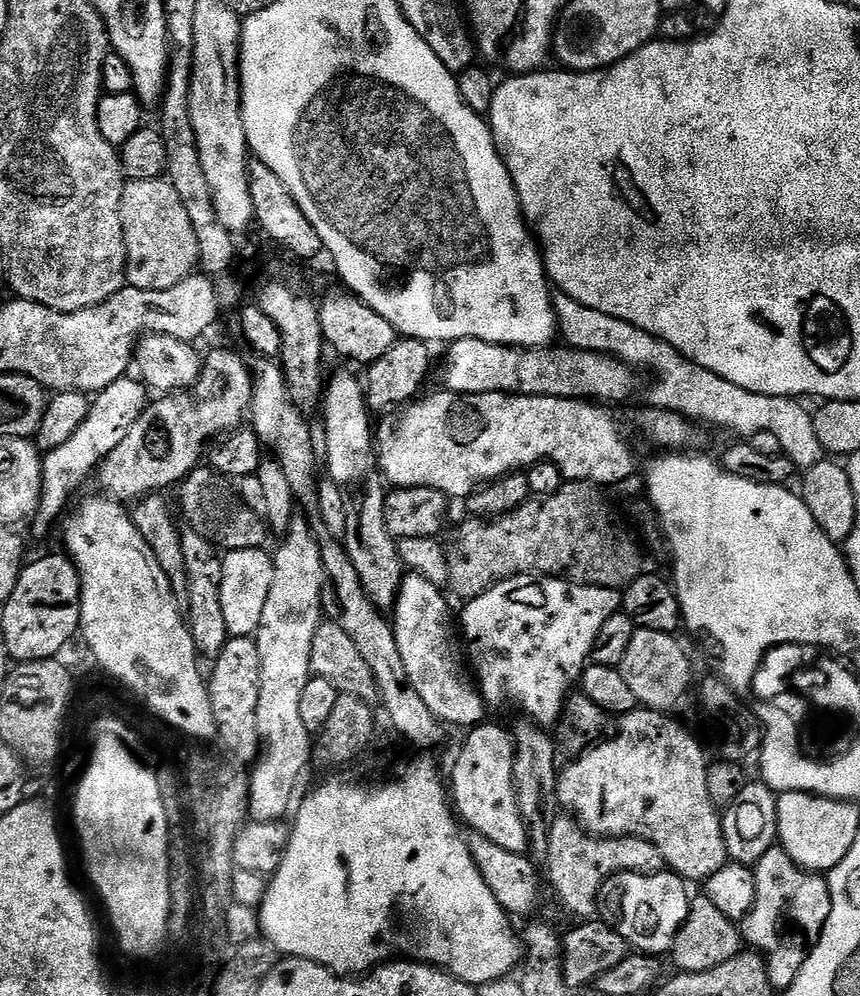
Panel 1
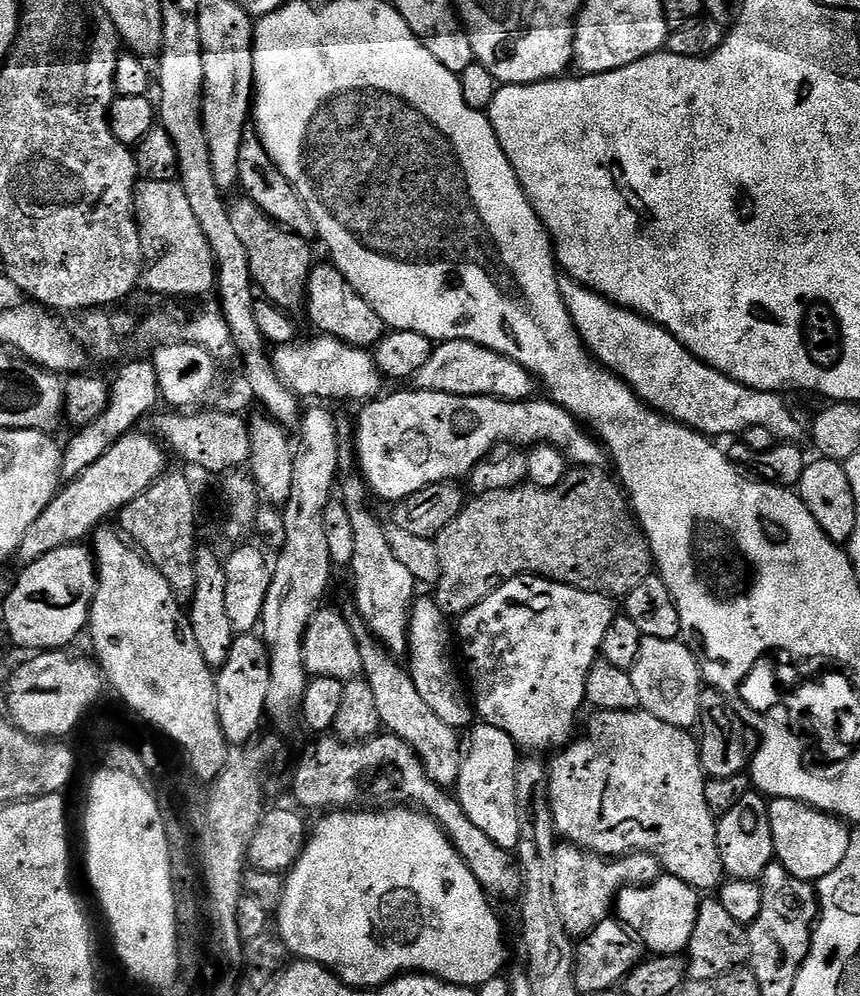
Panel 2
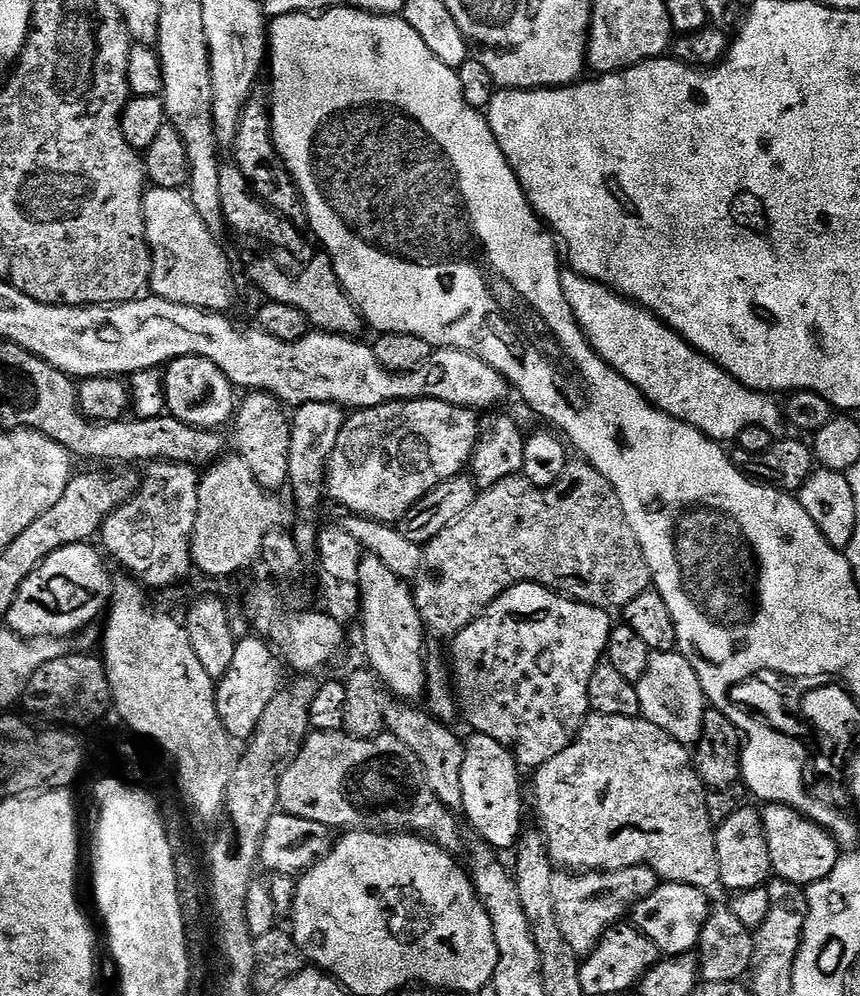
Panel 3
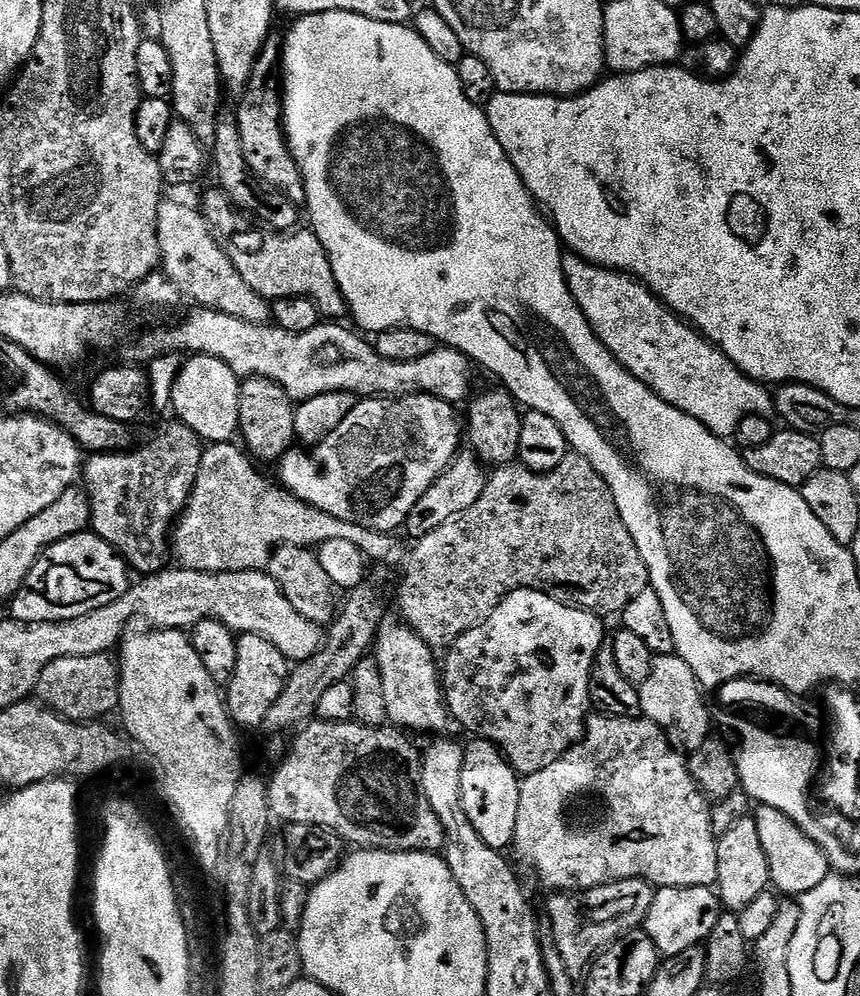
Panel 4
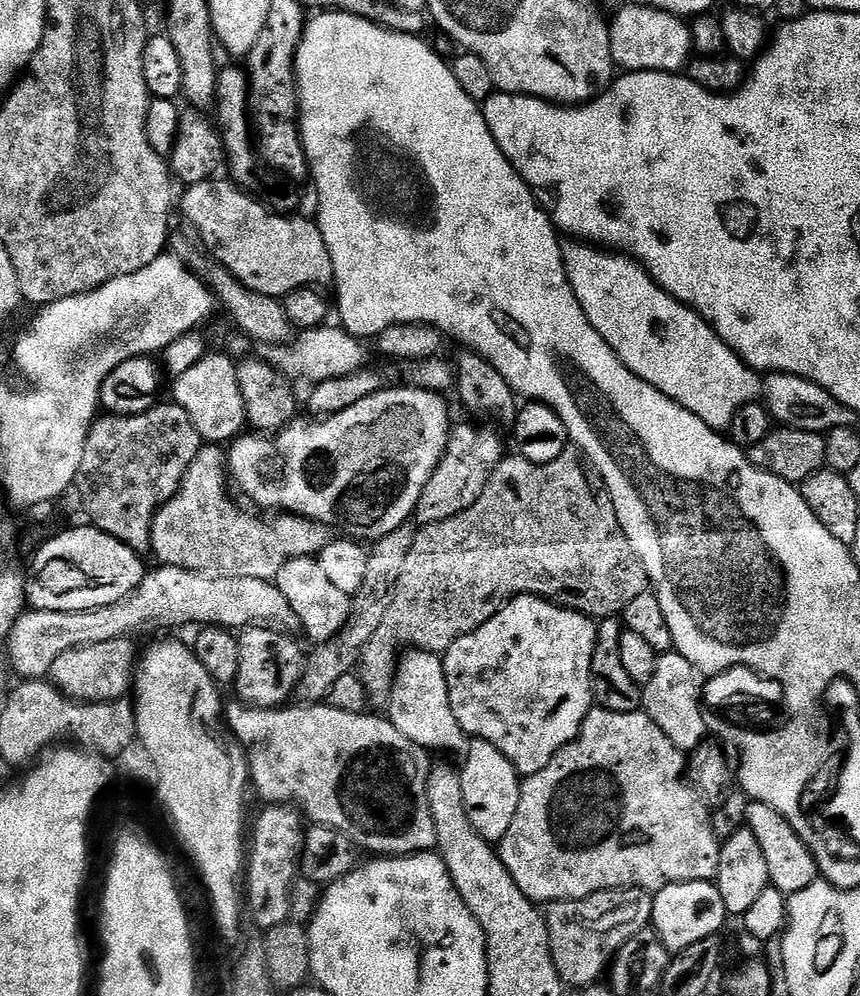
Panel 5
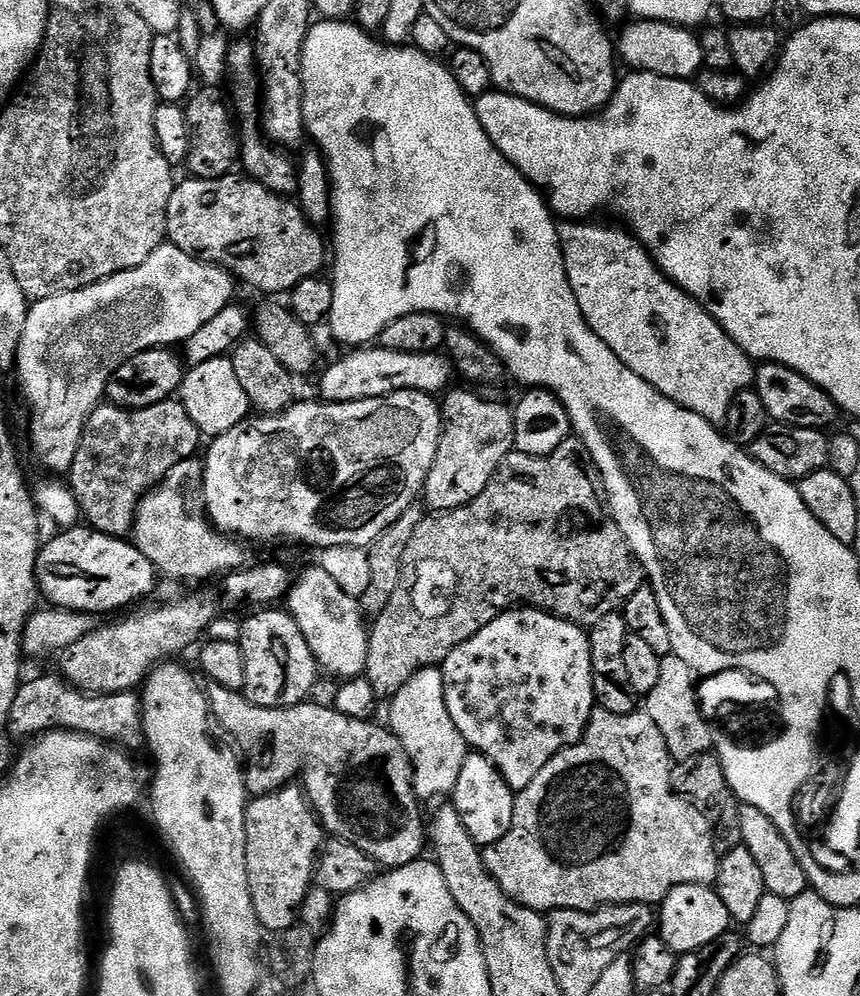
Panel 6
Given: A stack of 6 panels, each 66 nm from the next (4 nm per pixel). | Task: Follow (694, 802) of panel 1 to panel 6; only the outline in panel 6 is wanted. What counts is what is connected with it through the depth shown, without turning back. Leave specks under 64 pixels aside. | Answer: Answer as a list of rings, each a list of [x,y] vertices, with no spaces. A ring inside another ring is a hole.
[[[597,707],[592,717],[588,720],[588,727],[584,730],[584,736],[577,744],[571,744],[569,748],[563,748],[542,770],[538,770],[538,778],[526,786],[526,790],[516,796],[514,806],[514,818],[512,825],[502,839],[496,844],[489,844],[483,849],[484,866],[489,874],[498,882],[504,893],[514,898],[522,906],[532,908],[535,912],[547,914],[559,908],[570,910],[582,910],[592,912],[595,908],[602,908],[606,904],[646,904],[659,905],[661,900],[672,888],[683,884],[715,885],[716,875],[720,869],[720,857],[714,850],[714,827],[711,819],[707,820],[705,813],[696,805],[691,804],[683,796],[677,796],[672,790],[672,769],[674,761],[668,753],[666,738],[662,738],[662,730],[654,726],[654,718],[648,716],[647,711],[637,710],[625,716],[610,714],[610,710]]]

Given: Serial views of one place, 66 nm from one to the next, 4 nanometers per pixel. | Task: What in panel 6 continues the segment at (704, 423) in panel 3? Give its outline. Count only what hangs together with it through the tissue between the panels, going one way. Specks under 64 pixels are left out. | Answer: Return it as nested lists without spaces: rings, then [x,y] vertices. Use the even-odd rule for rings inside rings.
[[[564,222],[558,228],[570,290],[574,290],[590,330],[594,330],[594,334],[598,334],[638,378],[650,382],[654,390],[678,406],[706,418],[706,422],[723,425],[735,396],[755,385],[757,365],[732,341],[730,334],[722,330],[705,305],[668,279],[631,232],[623,227],[607,228],[604,224],[592,223],[596,222]]]

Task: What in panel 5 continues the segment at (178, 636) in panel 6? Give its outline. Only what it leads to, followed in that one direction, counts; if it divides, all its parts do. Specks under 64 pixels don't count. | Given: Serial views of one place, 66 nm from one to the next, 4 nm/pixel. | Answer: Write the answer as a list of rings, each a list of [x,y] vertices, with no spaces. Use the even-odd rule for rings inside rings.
[[[123,636],[110,642],[98,642],[94,646],[66,650],[54,662],[51,683],[65,698],[81,704],[123,700],[133,691],[134,677],[138,671],[136,643],[135,639]]]

